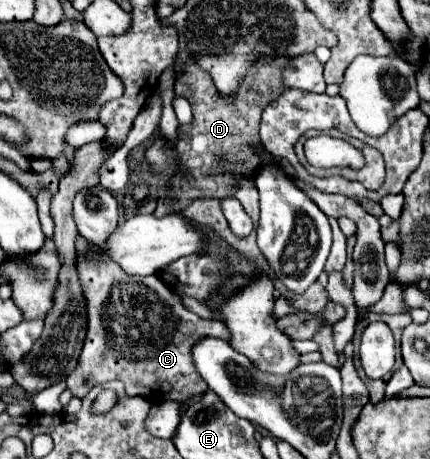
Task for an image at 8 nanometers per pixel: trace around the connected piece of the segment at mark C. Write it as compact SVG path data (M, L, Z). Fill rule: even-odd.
M82 235L76 237L76 251L78 251L78 273L80 273L80 281L82 281L84 297L86 297L86 303L88 303L88 335L86 335L86 341L84 341L84 349L82 349L82 355L80 355L78 367L76 367L74 373L66 379L68 389L72 391L74 397L80 397L80 399L82 399L82 397L84 397L94 385L100 385L100 383L106 383L106 381L118 379L118 381L124 383L128 395L140 395L140 397L146 397L146 399L150 397L150 401L156 403L156 405L158 405L158 403L164 403L164 401L178 401L178 403L182 405L182 407L180 407L180 415L184 415L190 397L200 395L200 393L204 393L204 391L208 389L206 383L204 383L204 379L198 375L196 367L192 365L192 339L198 341L198 339L202 339L202 337L216 337L216 339L224 339L224 341L230 343L230 331L226 331L226 325L224 325L222 321L218 321L218 319L210 319L210 321L206 321L206 319L200 319L200 317L198 317L196 313L192 313L190 309L186 309L186 307L182 305L182 299L180 299L170 287L166 287L166 285L160 281L158 275L148 275L148 277L126 275L126 273L118 267L118 263L114 263L114 261L110 261L110 259L106 259L106 257L100 257L98 261L96 261L96 259L90 259L88 253L90 253L90 251L98 251L98 249L96 249L90 241L82 239Z

